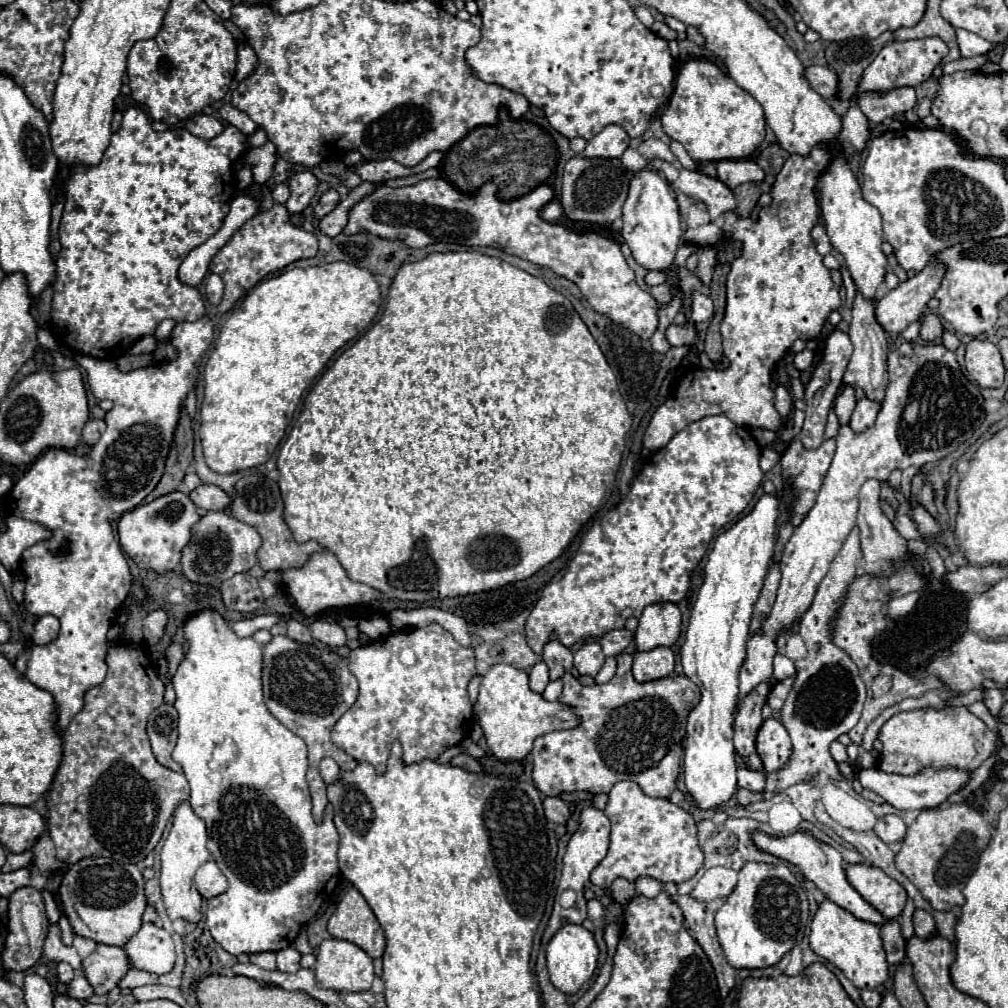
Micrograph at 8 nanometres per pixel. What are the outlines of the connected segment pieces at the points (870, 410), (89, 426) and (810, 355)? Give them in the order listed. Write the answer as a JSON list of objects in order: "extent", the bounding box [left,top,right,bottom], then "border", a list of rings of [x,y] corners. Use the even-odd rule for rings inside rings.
[{"extent":[850,398,882,432],"border":[[[862,398],[856,404],[856,410],[850,418],[850,428],[854,432],[864,432],[866,428],[870,428],[874,424],[874,418],[878,416],[878,410],[882,410],[880,402],[870,402],[870,398]]]},{"extent":[82,418,106,446],"border":[[[90,418],[90,420],[86,422],[84,430],[82,430],[82,440],[84,440],[88,446],[92,446],[92,444],[98,442],[98,438],[100,438],[100,434],[102,434],[104,430],[106,430],[106,422],[104,422],[104,420]]]},{"extent":[794,350,814,370],"border":[[[804,350],[802,354],[796,354],[794,356],[794,364],[798,370],[808,370],[814,362],[814,352],[812,350]]]}]

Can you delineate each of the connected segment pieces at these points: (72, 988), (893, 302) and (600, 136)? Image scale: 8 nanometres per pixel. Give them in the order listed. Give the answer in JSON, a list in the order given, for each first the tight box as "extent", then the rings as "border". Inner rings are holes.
[{"extent":[66,976,94,1000],"border":[[[80,976],[80,978],[74,978],[74,980],[68,984],[68,992],[66,992],[66,994],[68,994],[70,998],[74,998],[74,1000],[86,1000],[86,998],[90,998],[94,992],[92,992],[88,980],[86,980],[84,976]]]},{"extent":[876,260,946,334],"border":[[[930,260],[924,270],[878,300],[876,318],[880,326],[890,334],[900,334],[908,324],[916,322],[928,300],[936,294],[942,282],[942,274],[946,274],[946,270],[942,270],[942,262]]]},{"extent":[586,124,630,158],"border":[[[618,124],[606,126],[598,132],[586,146],[586,158],[620,158],[622,152],[630,146],[630,136]]]}]

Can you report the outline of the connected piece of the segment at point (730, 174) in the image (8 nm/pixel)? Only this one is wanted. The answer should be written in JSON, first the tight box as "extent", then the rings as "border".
{"extent":[718,160,764,190],"border":[[[724,160],[718,162],[718,180],[734,190],[746,182],[762,182],[764,170],[754,160]]]}

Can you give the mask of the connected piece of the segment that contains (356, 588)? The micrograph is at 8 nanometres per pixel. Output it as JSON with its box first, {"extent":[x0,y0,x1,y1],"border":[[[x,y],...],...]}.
{"extent":[282,552,378,616],"border":[[[330,552],[312,554],[310,562],[306,566],[294,568],[294,570],[284,570],[282,576],[284,576],[284,584],[286,584],[288,592],[290,592],[290,596],[296,600],[298,608],[306,616],[318,614],[318,612],[322,612],[326,608],[332,608],[332,606],[338,606],[338,608],[340,606],[364,606],[366,602],[378,598],[378,592],[374,588],[350,580],[346,570],[340,566],[338,558],[334,554],[330,554]]]}

